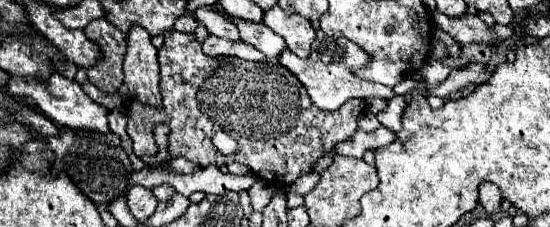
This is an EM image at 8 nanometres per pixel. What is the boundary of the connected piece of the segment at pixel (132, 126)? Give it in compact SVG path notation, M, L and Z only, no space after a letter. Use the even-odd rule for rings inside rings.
M167 31L167 33L165 33L165 45L159 49L159 65L161 65L161 81L159 81L159 89L161 89L161 109L159 109L159 107L151 107L151 105L145 105L145 107L143 107L143 105L141 105L139 101L135 101L135 99L133 99L133 101L129 103L129 107L127 107L127 133L129 133L131 141L133 141L133 153L135 153L137 157L157 155L157 145L155 145L155 139L153 139L153 127L163 121L163 123L167 123L167 125L171 127L171 133L169 133L169 147L167 147L167 153L169 153L171 159L175 159L175 157L185 157L185 159L189 159L189 161L201 165L201 167L207 167L207 165L217 165L217 167L221 167L221 165L229 165L229 163L237 161L237 163L241 163L241 165L247 165L259 179L263 179L263 181L267 181L267 183L281 183L279 187L289 187L299 175L309 173L309 171L315 167L317 159L319 159L325 151L331 151L337 143L341 143L341 141L345 141L345 139L349 139L349 137L355 135L355 131L357 131L357 117L359 117L359 115L363 113L363 109L365 109L365 101L363 101L363 99L351 99L351 101L347 101L347 103L345 103L341 109L337 109L337 111L323 111L323 109L319 109L319 107L315 107L315 105L311 103L311 99L309 99L305 87L303 87L303 85L295 79L295 75L291 75L291 71L287 71L283 65L279 65L279 63L251 63L251 61L243 61L243 59L237 59L237 57L207 57L207 55L201 51L201 45L195 41L195 35L183 35L183 33L179 33L179 31ZM217 131L225 131L227 135L231 135L233 139L237 139L239 151L237 151L235 155L225 157L225 155L221 155L221 153L215 149L215 145L211 143L211 137L213 137L213 133L217 133Z

